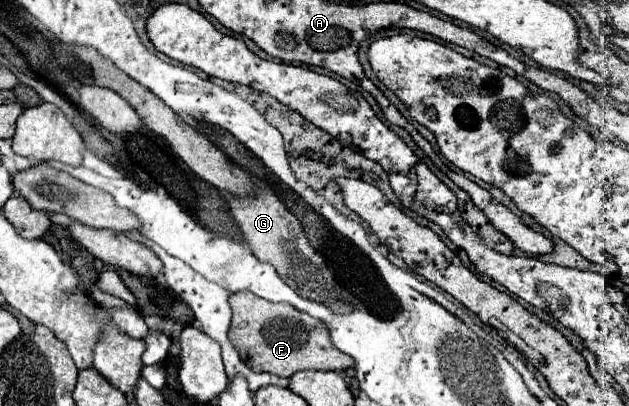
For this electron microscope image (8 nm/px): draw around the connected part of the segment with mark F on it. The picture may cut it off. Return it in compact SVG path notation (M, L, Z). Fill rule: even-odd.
M239 291L229 297L233 309L233 321L229 339L239 351L241 359L253 371L267 371L279 377L291 377L297 371L345 371L353 367L351 357L335 349L329 337L329 329L315 317L295 309L287 303L271 303L259 299L249 291Z

